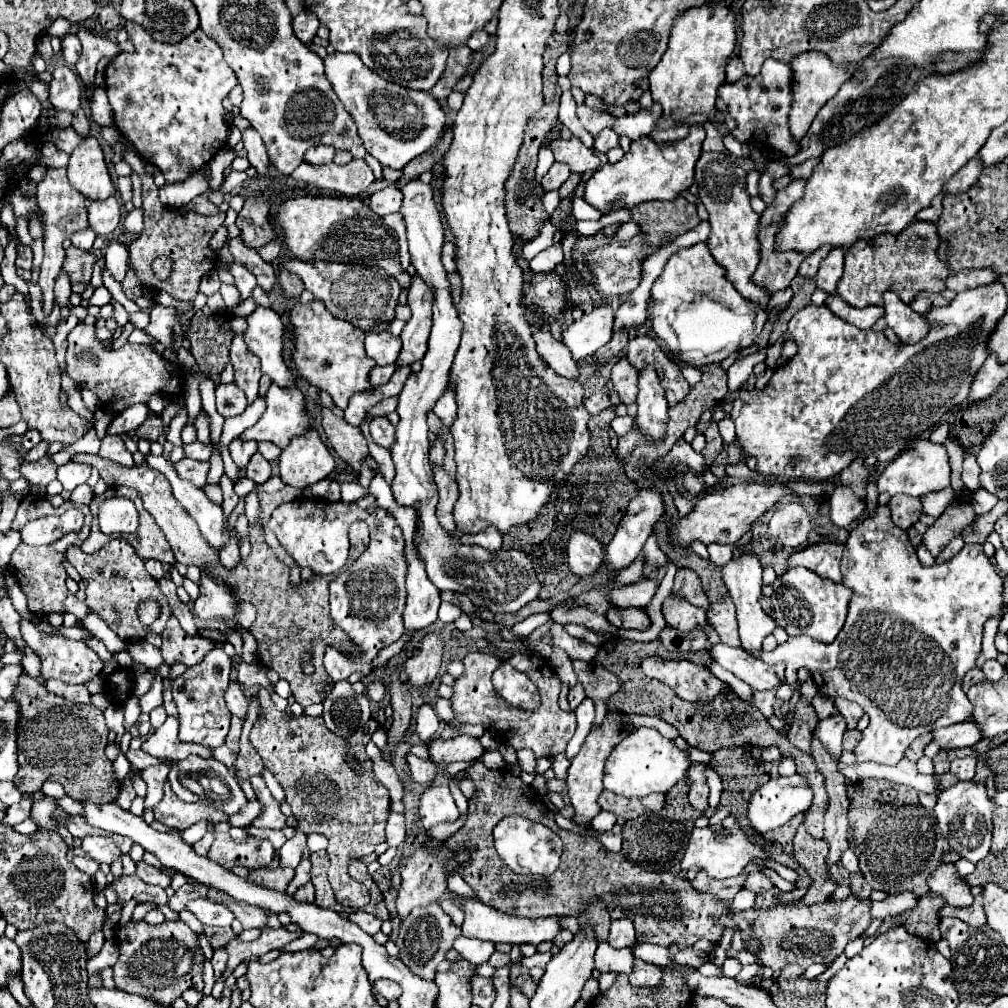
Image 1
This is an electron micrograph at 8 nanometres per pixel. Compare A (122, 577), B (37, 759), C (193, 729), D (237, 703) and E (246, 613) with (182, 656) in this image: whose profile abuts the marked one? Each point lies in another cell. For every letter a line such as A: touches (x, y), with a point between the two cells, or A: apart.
A: touches (165, 624)
B: apart
C: touches (202, 659)
D: apart
E: apart

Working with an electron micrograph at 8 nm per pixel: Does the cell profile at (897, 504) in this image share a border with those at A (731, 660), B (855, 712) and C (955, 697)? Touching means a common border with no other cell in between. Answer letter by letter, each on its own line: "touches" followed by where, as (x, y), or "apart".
A: apart
B: apart
C: touches (895, 523)

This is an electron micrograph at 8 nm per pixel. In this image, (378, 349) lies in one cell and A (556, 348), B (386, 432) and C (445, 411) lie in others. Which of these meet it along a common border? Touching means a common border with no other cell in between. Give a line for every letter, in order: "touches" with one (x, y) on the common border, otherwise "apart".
A: apart
B: apart
C: apart

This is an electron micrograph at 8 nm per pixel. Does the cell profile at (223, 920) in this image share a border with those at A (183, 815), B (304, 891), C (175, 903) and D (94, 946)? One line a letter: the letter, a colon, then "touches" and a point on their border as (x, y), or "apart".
A: apart
B: apart
C: touches (194, 898)
D: apart

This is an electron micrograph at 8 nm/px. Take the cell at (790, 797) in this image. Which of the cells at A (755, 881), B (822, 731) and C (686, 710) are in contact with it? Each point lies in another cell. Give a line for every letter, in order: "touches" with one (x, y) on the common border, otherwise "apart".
A: apart
B: apart
C: touches (809, 787)

